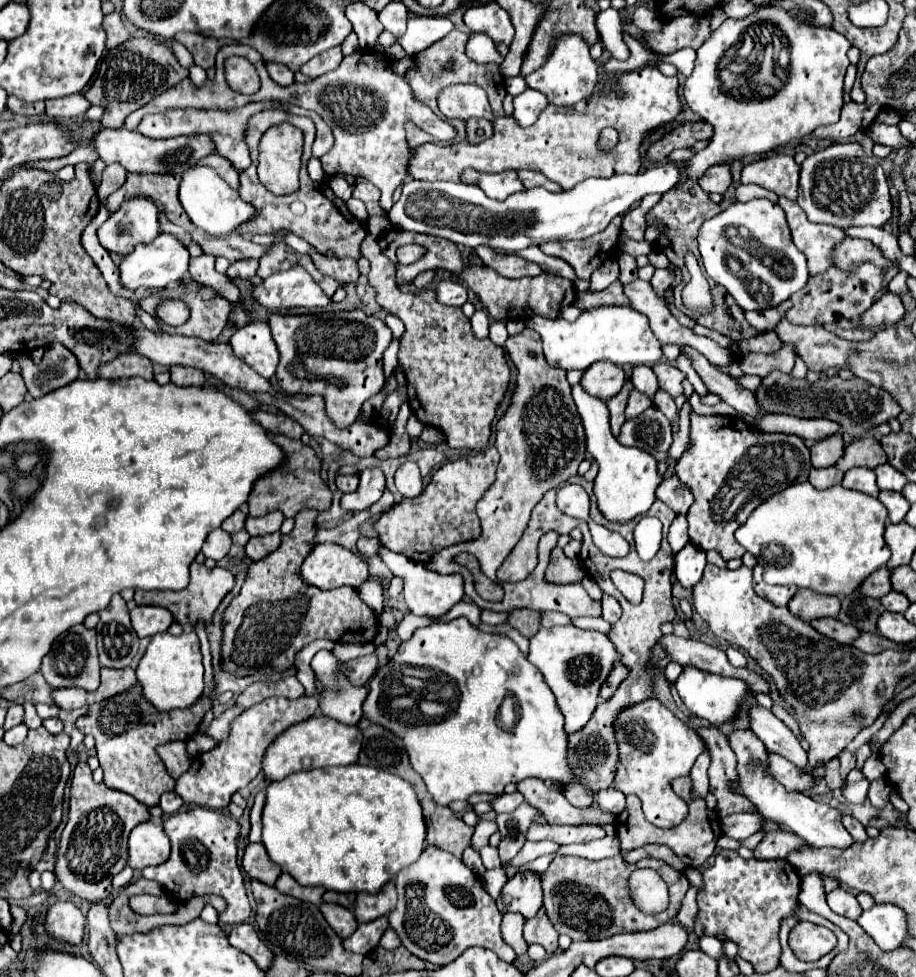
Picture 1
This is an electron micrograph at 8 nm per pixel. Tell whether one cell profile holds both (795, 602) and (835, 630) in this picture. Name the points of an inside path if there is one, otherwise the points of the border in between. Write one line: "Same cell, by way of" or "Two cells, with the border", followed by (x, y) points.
Two cells, with the border (810, 622), (812, 622), (814, 619), (821, 619), (824, 617), (838, 618)

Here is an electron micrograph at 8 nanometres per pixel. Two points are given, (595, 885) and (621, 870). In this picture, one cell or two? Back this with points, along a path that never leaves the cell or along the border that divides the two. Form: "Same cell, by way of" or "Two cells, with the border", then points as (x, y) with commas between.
Same cell, by way of (604, 874)

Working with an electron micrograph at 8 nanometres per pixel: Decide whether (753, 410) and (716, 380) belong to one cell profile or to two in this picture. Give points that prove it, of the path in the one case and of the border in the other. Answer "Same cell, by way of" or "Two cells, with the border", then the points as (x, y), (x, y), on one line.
Same cell, by way of (733, 398)

